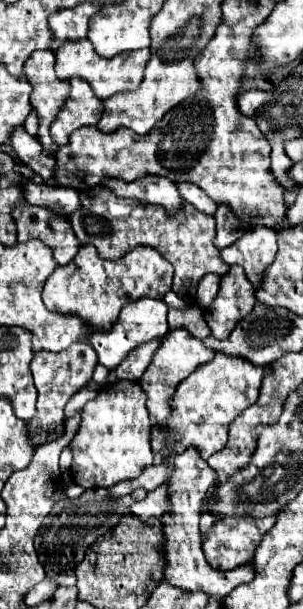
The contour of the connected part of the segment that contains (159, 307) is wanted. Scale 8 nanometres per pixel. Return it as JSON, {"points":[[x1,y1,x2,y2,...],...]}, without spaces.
{"points":[[141,298,137,302,131,302,127,304,117,322,113,324,111,332,107,334,93,334,89,338,89,342,93,344,93,348,97,350,97,356,99,356,99,364,107,366,109,370,117,368,117,364,139,344,143,342,149,342,157,336,163,336,167,332,167,304,163,300,153,300,153,298]]}

